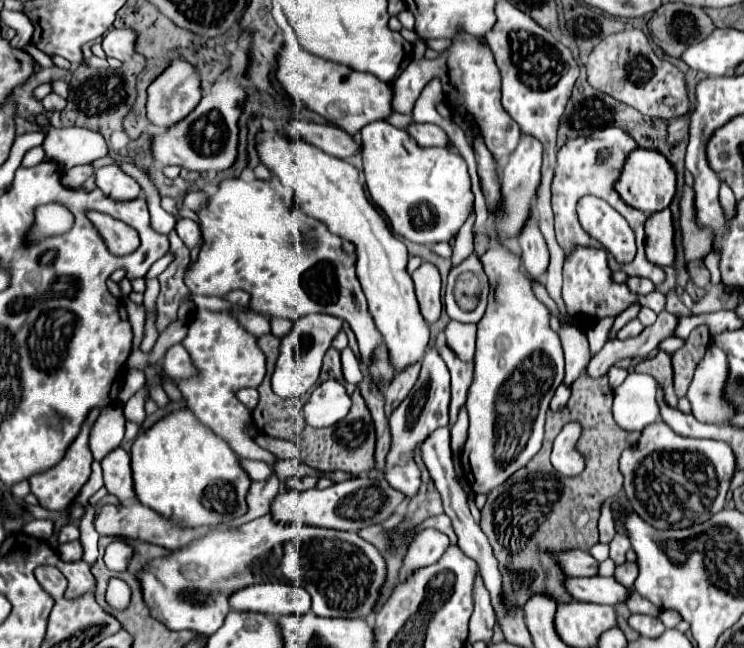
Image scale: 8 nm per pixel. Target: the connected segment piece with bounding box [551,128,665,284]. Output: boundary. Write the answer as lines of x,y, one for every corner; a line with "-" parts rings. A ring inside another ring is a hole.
605,128
605,130
595,130
591,136
587,138
575,138
565,142
559,152
557,152
557,166
555,166
555,176
553,176
553,184
551,184
551,206
553,206
553,214
555,214
555,234
557,234
557,242
559,246
569,252
577,242
581,242
581,246
593,246
593,248
601,249
602,245
597,240
593,240
579,224
577,220
577,200
585,194
593,194
597,198
603,198
607,204
611,204
617,212
623,214
623,218
629,222
631,230
635,232
637,238
637,256
633,262
629,264
619,264
617,260
608,253
608,264
611,270
615,272
615,268
625,270
629,276
641,276
641,278
649,278
653,284
659,284
665,280
665,274
659,266
651,264
645,258
645,232
643,232
643,224
647,214
643,214
641,210
633,210
631,206
625,206
625,202
621,202
621,198
617,198
617,192
613,190
613,178
617,178
617,170
621,170
621,158
625,158
625,154
629,154
629,150
637,148
637,144
633,142
633,138
629,138
623,130
619,128
-
601,152
607,152
607,156
601,158

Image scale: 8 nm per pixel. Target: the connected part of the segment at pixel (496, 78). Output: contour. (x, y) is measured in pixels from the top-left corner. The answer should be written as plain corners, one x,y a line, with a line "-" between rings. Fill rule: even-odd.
461,32
451,38
451,46
445,48
437,60
411,62
405,68
405,72
391,84
393,86
393,100
391,100
393,110
401,112
401,114
411,114
417,96
425,88
425,84
431,82
433,78
441,80
445,102
451,108
451,116
453,116
455,124
465,132
467,140
469,142
473,140
473,132
471,132
469,124
465,124
465,116
471,118
473,124
477,124
479,134
481,134
487,150
493,154
495,162
505,160
505,156
515,150
521,130
519,130
517,122
501,106
501,74
499,74
499,68
493,60
489,46
483,44
479,36

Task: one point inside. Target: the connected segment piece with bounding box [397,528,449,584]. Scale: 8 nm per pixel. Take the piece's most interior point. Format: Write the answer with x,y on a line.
427,547

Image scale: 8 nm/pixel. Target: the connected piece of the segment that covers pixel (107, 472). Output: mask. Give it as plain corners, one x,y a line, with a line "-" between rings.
119,446
113,452
109,452
101,464
103,464
103,480
107,492
115,494
119,502
133,502
135,490
133,490
129,454

